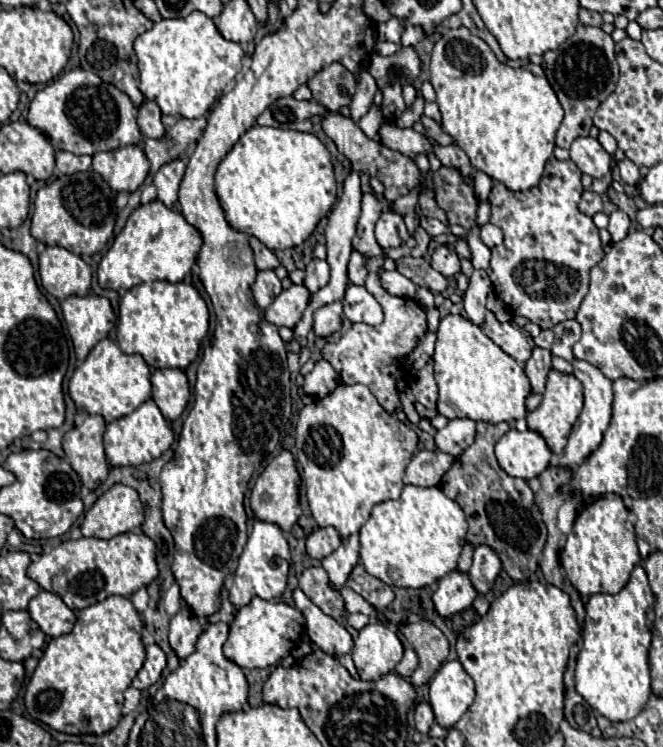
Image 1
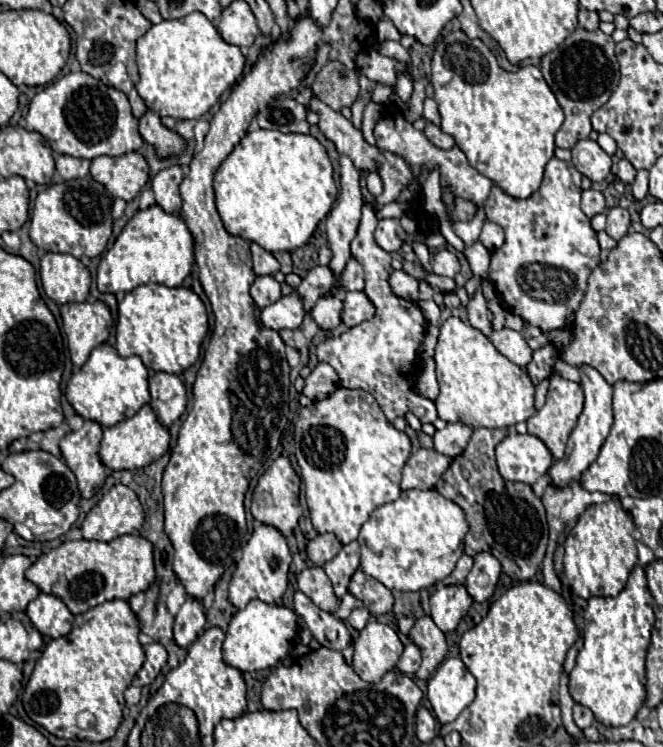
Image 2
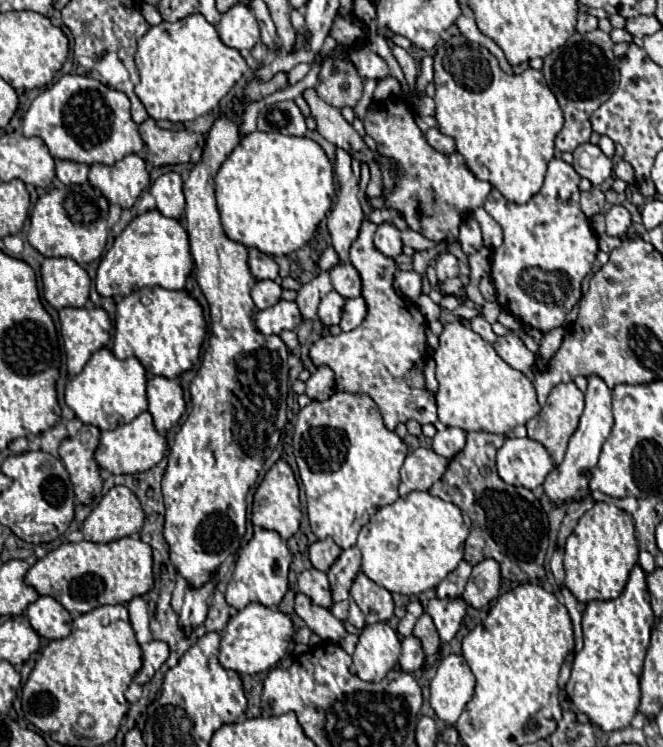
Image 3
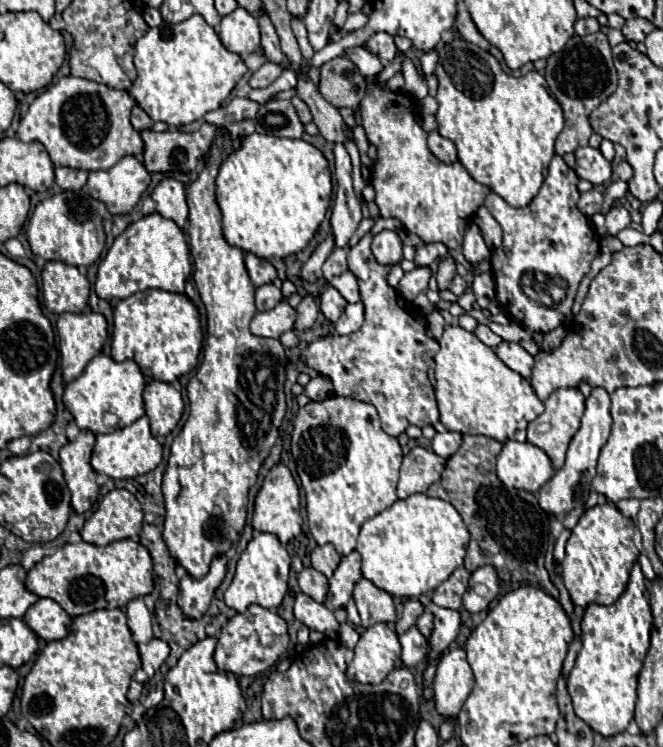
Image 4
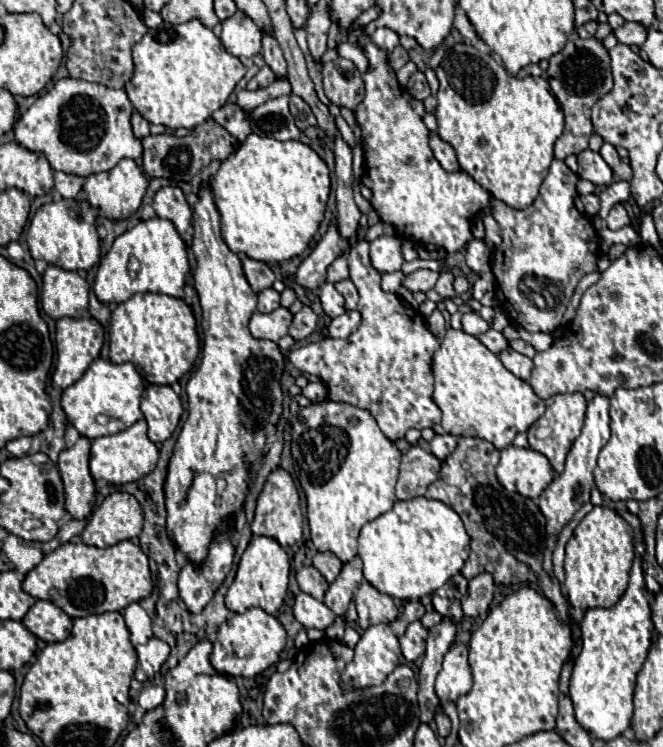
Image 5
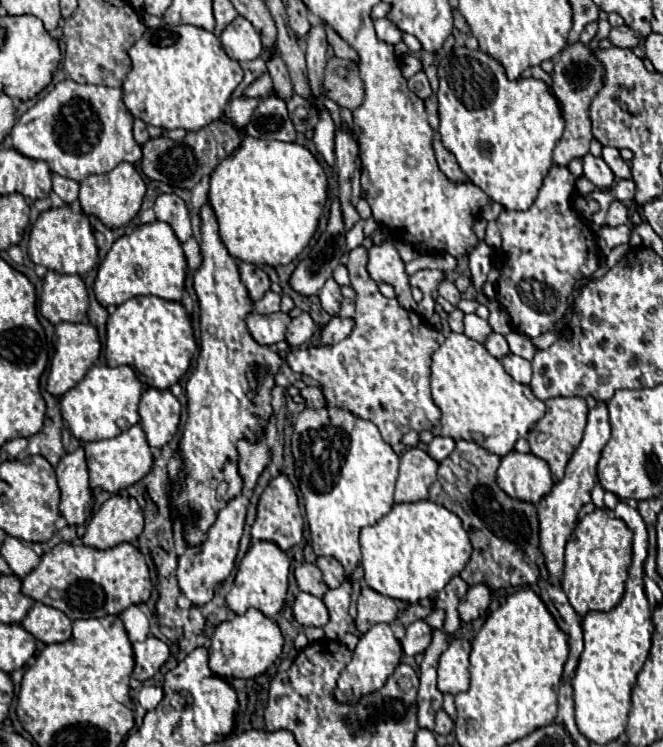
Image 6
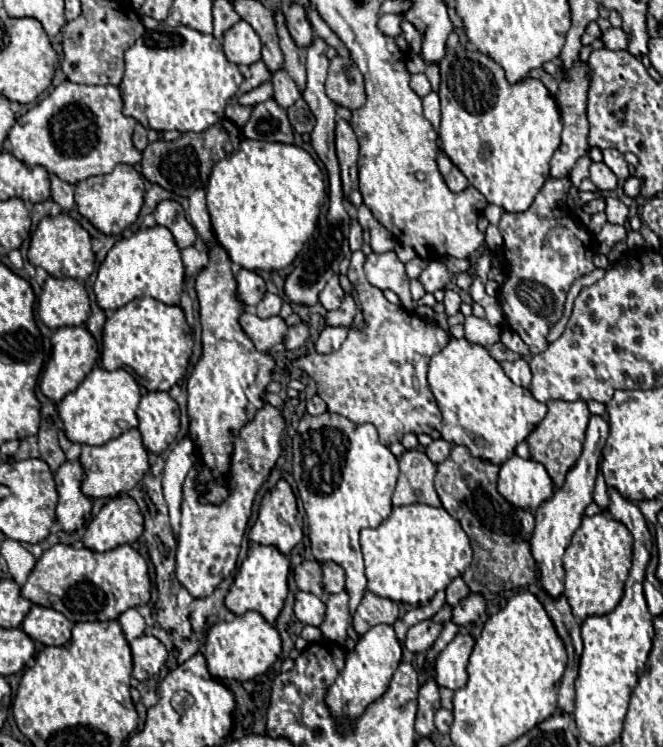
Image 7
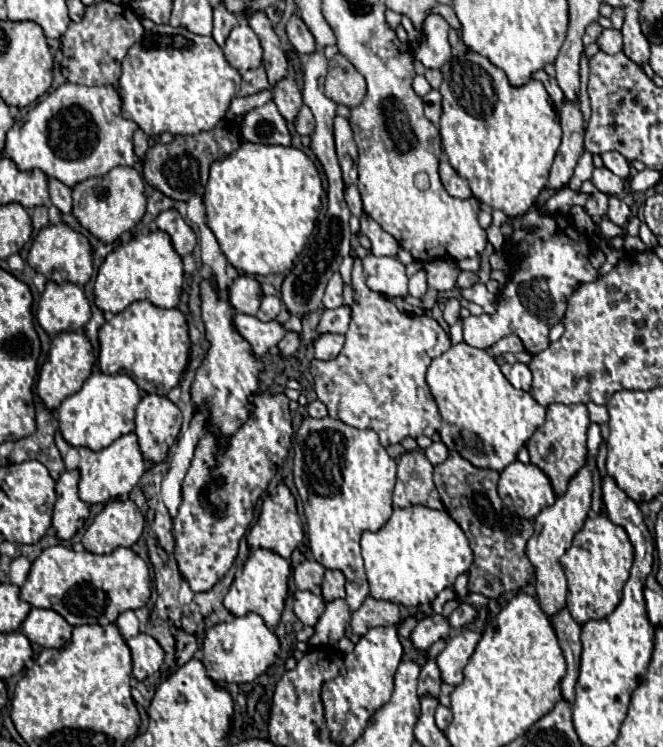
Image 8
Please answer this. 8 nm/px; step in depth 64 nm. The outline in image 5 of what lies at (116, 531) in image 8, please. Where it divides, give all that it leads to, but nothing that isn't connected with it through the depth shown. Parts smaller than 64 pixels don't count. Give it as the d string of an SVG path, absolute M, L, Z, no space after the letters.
M114 492L90 516L82 532L82 542L96 548L110 548L122 540L136 540L143 522L143 511L136 498L126 492Z

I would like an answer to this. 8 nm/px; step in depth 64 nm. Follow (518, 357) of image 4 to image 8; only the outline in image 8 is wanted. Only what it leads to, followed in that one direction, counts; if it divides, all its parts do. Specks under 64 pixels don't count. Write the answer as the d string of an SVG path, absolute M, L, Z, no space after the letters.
M502 362L502 374L506 376L506 380L518 388L518 390L524 390L528 392L530 386L532 386L532 374L530 374L530 368L526 364L508 364L508 362Z

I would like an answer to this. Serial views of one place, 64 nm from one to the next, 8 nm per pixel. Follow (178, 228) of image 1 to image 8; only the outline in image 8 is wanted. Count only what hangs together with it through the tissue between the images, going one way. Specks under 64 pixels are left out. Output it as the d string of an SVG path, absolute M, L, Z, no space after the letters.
M160 230L140 234L132 238L128 244L116 246L102 262L94 282L96 306L102 312L110 314L120 314L126 306L140 300L148 300L160 308L176 308L182 294L182 282L184 282L182 260L174 252L170 236Z

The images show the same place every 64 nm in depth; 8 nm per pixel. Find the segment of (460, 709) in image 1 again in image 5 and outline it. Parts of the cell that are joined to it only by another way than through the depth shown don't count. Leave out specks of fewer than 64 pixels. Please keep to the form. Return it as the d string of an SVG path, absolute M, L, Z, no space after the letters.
M456 642L444 656L442 670L436 676L436 694L440 702L456 700L472 688L472 672L468 666L468 646Z

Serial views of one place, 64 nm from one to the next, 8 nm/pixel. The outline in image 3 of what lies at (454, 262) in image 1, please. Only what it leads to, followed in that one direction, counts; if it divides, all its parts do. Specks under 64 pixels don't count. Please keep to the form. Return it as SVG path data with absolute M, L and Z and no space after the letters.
M442 252L438 254L436 258L436 272L438 272L438 280L444 282L446 278L452 278L458 274L458 262L456 262L456 256L448 254L448 252Z

